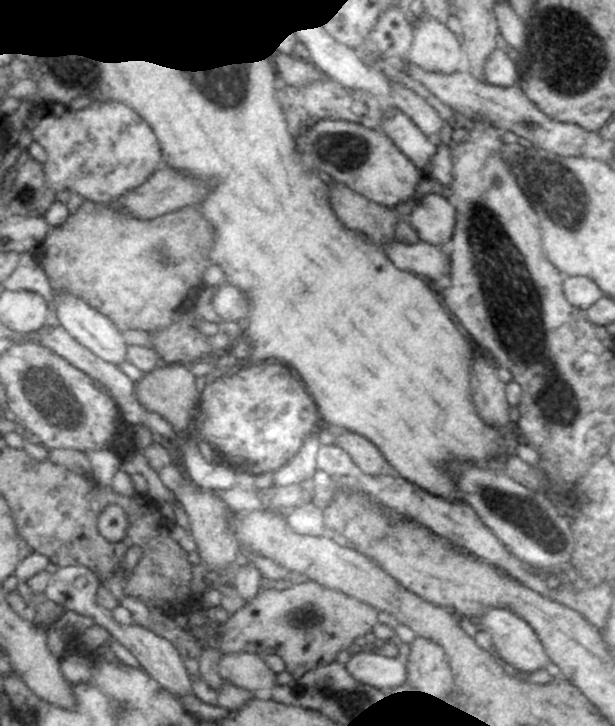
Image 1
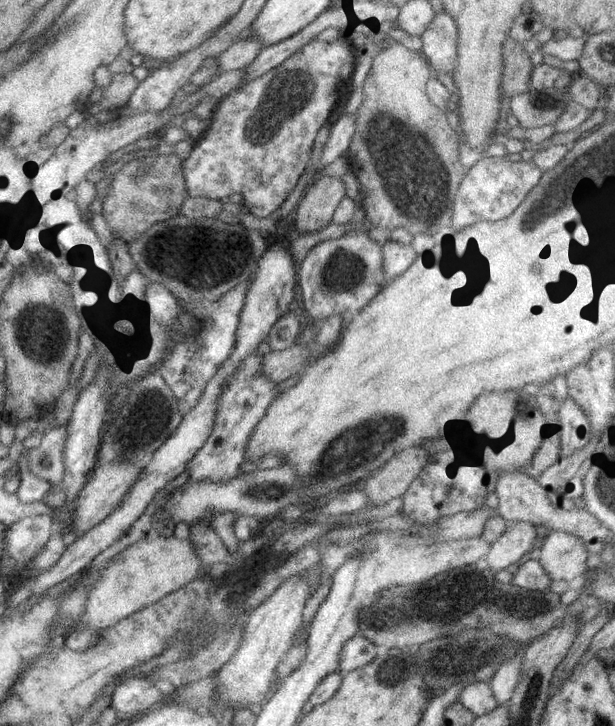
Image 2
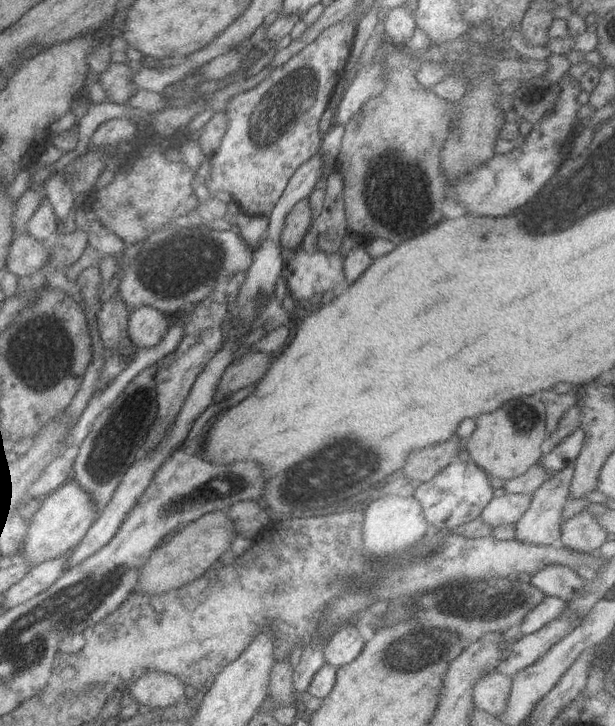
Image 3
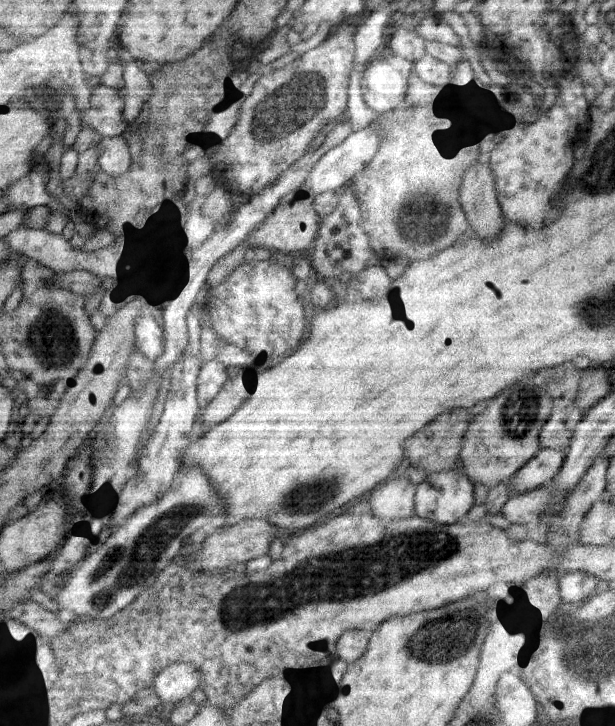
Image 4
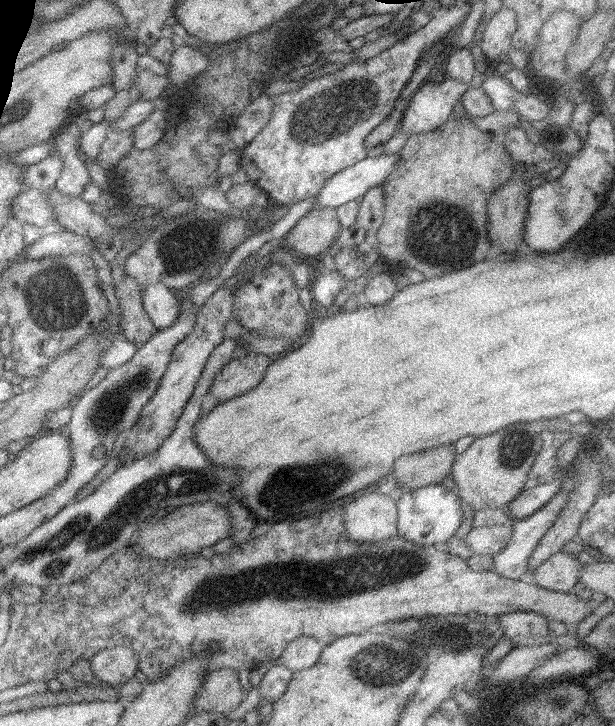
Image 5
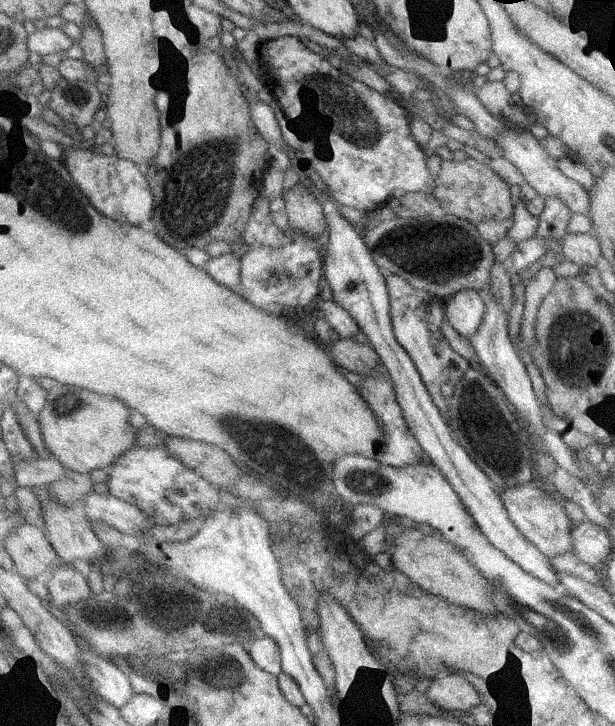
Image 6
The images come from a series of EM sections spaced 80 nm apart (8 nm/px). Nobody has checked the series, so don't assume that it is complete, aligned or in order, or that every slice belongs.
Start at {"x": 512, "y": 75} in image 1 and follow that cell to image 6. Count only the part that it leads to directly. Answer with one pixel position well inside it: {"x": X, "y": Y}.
{"x": 69, "y": 586}

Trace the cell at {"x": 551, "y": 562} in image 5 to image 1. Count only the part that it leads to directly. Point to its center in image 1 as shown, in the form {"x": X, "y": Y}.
{"x": 436, "y": 49}

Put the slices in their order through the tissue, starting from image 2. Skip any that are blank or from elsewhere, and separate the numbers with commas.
2, 6, 3, 5, 4, 1

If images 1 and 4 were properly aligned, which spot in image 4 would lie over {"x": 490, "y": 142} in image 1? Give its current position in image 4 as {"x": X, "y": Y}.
{"x": 512, "y": 564}

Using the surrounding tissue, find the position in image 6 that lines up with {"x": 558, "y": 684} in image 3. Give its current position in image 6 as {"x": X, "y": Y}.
{"x": 69, "y": 708}

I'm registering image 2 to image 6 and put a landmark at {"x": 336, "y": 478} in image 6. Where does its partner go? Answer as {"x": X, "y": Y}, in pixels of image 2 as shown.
{"x": 280, "y": 491}

